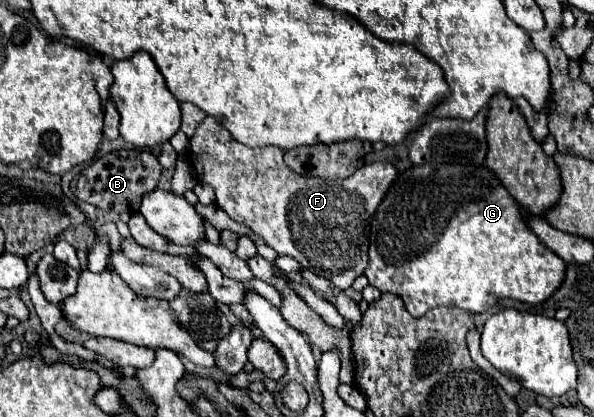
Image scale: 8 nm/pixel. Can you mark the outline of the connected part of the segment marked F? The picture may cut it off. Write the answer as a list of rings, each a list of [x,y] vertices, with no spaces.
[[[207,117],[199,125],[197,133],[191,137],[189,157],[191,157],[197,179],[215,189],[217,207],[221,207],[233,221],[245,223],[271,249],[275,249],[277,255],[293,257],[315,275],[327,277],[341,291],[349,289],[353,279],[363,275],[367,267],[371,217],[379,201],[385,197],[387,189],[391,187],[391,183],[397,179],[397,171],[391,163],[365,165],[345,179],[303,177],[303,175],[293,173],[285,165],[283,151],[279,151],[279,147],[263,147],[263,149],[245,147],[243,143],[235,141],[231,133],[213,117]]]

